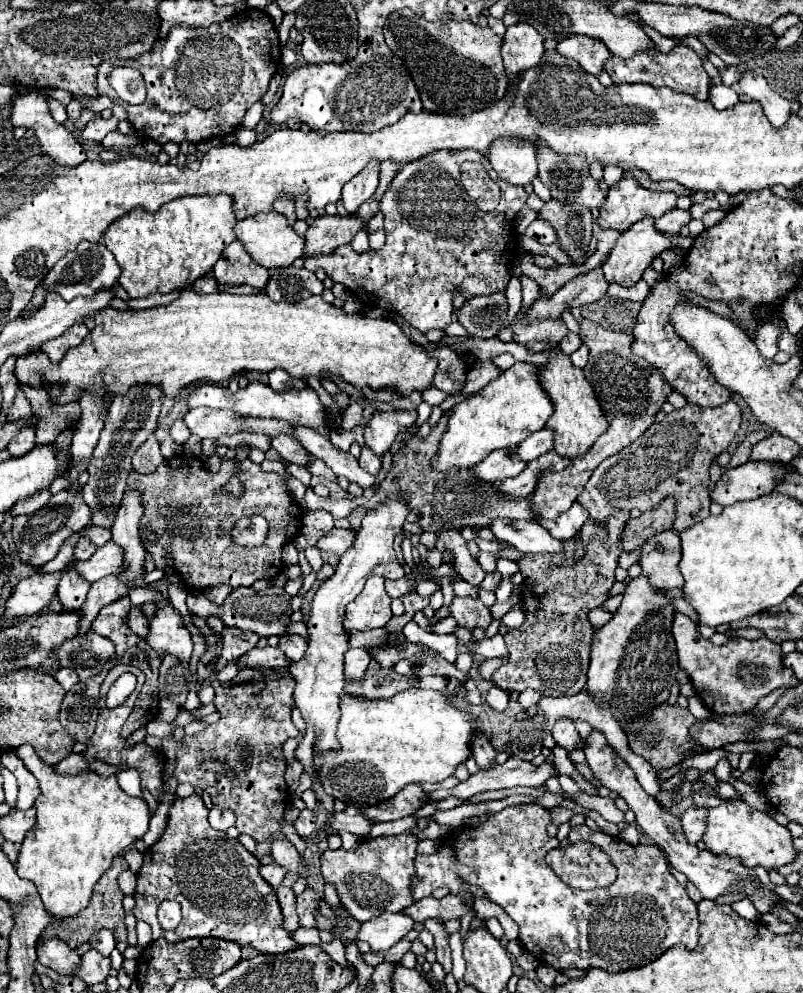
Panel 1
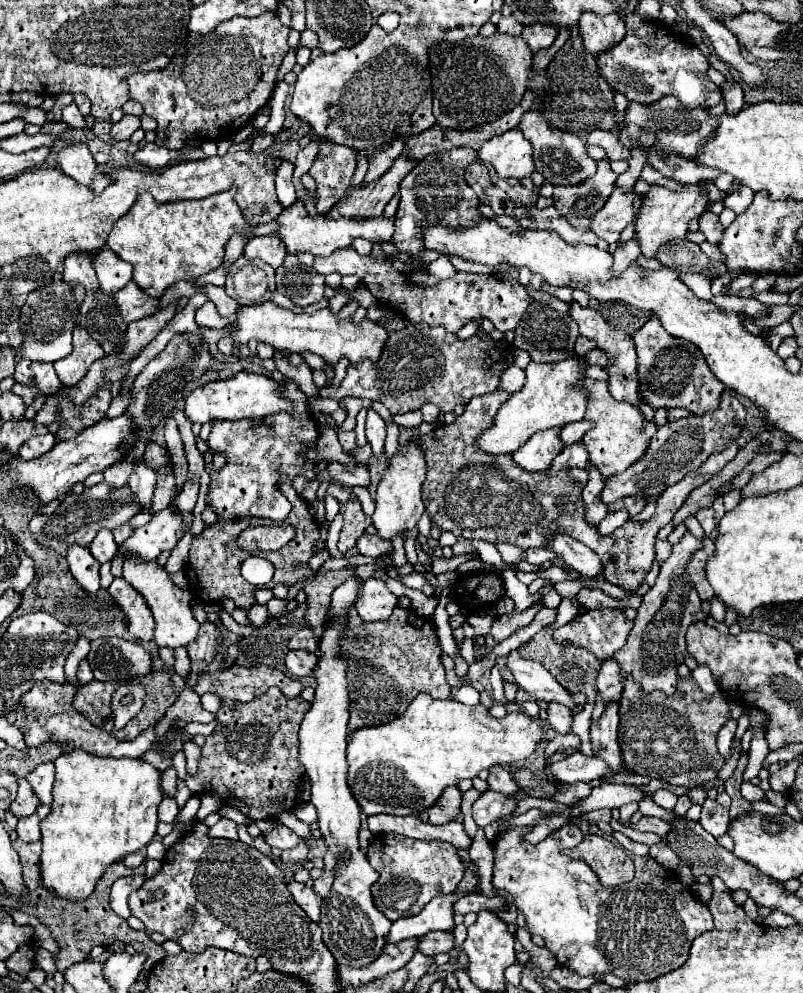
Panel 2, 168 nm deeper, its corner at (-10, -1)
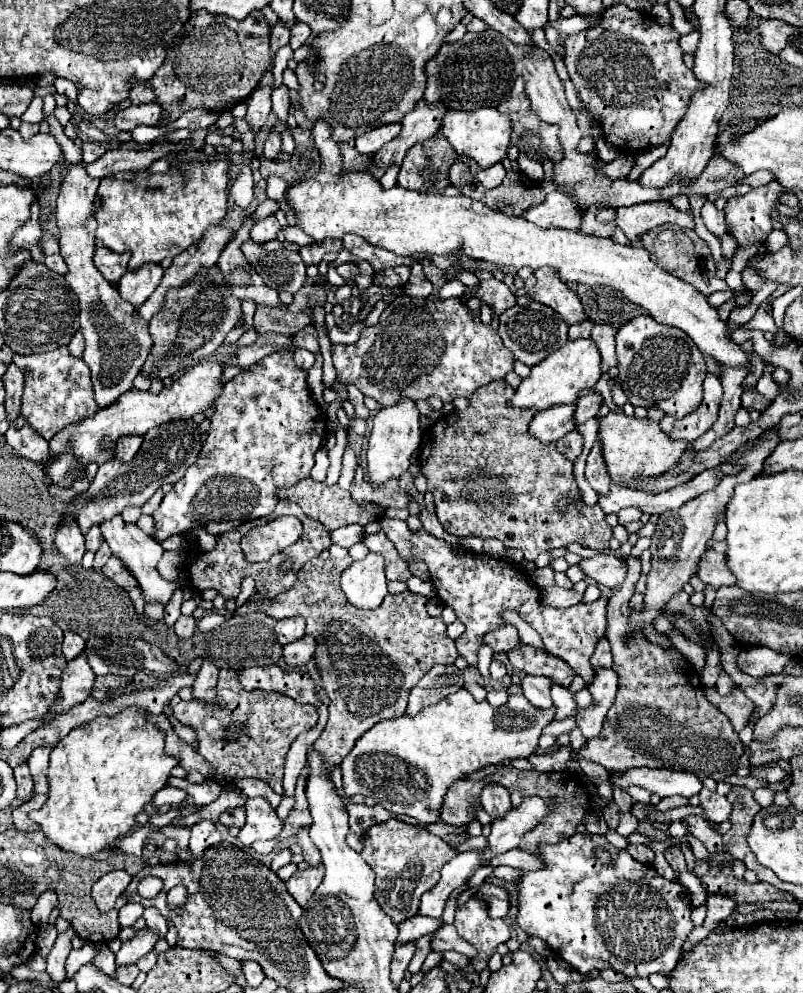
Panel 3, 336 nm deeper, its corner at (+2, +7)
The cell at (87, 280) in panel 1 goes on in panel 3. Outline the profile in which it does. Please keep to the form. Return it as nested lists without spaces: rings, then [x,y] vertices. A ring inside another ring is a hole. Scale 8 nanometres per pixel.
[[[98,247],[94,253],[94,265],[106,281],[116,283],[128,271],[128,253],[114,253],[106,247]]]

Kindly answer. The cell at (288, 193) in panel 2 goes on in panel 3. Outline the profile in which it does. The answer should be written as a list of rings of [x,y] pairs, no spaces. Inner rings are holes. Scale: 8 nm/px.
[[[272,131],[268,135],[268,139],[264,141],[264,157],[268,161],[276,161],[280,157],[280,147],[282,147],[282,139],[280,139],[280,133]]]

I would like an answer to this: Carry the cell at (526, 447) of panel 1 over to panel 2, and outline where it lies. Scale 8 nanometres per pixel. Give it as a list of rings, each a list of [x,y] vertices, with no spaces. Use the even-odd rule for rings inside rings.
[[[576,421],[574,425],[564,425],[560,437],[566,445],[572,445],[572,443],[578,443],[592,427],[594,427],[592,421]]]

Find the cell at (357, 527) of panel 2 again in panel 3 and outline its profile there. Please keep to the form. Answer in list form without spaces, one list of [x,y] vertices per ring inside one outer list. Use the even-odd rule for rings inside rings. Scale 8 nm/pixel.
[[[310,477],[304,479],[304,481],[300,481],[298,485],[292,485],[290,489],[282,489],[278,495],[280,495],[280,499],[290,499],[292,503],[300,505],[302,511],[304,511],[308,517],[312,517],[312,519],[324,523],[326,529],[330,529],[330,531],[334,531],[334,529],[338,529],[338,527],[344,527],[344,525],[350,525],[350,523],[366,525],[366,523],[370,523],[370,521],[374,521],[374,519],[380,519],[380,513],[384,511],[382,507],[372,509],[372,511],[366,511],[366,509],[358,507],[358,503],[350,497],[350,491],[344,491],[344,489],[340,489],[338,485],[326,487],[324,483],[316,483],[316,481],[310,479]]]

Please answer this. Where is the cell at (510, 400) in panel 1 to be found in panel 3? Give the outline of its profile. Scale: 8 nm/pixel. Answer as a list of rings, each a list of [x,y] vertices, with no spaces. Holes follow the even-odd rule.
[[[576,339],[568,341],[562,349],[550,353],[544,361],[532,367],[530,375],[522,379],[514,397],[510,399],[512,407],[544,411],[552,405],[570,405],[580,397],[580,391],[592,389],[600,379],[600,353],[592,339]]]

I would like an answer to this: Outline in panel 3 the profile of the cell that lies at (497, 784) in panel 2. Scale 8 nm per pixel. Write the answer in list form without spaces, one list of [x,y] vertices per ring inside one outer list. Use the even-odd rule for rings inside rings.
[[[486,785],[486,789],[482,789],[480,801],[482,801],[482,809],[492,819],[500,819],[512,809],[510,793],[506,793],[506,789],[502,789],[502,785]]]

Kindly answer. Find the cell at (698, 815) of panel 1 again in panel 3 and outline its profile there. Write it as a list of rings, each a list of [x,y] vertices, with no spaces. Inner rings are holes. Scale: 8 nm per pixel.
[[[702,789],[700,791],[700,807],[704,809],[704,817],[712,823],[722,823],[728,819],[732,807],[728,803],[726,797],[710,791],[710,789]]]

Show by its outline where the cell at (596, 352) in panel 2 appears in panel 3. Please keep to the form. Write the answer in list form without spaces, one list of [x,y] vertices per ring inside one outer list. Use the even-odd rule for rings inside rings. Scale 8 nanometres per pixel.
[[[594,325],[590,338],[596,343],[601,355],[601,370],[605,374],[612,367],[617,366],[615,352],[615,335],[618,328],[610,325]]]

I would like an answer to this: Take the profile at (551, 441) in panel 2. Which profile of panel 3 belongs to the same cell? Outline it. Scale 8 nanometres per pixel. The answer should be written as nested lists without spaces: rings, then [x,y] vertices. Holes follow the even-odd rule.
[[[554,405],[534,415],[530,421],[530,435],[542,443],[554,443],[574,427],[574,405]]]

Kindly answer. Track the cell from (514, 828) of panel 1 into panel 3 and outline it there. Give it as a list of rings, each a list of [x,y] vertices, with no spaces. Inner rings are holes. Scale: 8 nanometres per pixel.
[[[574,833],[574,837],[566,837],[558,845],[542,845],[536,855],[544,861],[544,867],[536,871],[520,869],[520,879],[516,879],[516,923],[528,935],[540,937],[578,973],[590,973],[590,969],[610,967],[626,977],[648,977],[652,973],[666,975],[676,967],[682,955],[682,945],[692,931],[692,901],[684,893],[684,887],[680,883],[664,879],[654,867],[636,861],[626,849],[616,849],[606,841],[604,835]],[[594,845],[606,845],[606,849],[616,859],[614,867],[604,867],[592,857]]]

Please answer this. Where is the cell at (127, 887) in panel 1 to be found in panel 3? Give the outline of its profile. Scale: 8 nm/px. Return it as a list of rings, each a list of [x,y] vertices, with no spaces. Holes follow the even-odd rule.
[[[110,871],[100,877],[100,881],[92,887],[92,899],[100,911],[114,909],[118,895],[128,887],[130,875],[126,871]]]

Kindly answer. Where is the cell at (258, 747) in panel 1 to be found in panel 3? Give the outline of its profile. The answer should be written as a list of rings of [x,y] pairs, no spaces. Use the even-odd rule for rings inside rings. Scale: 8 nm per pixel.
[[[222,669],[220,671],[218,685],[216,685],[216,701],[212,701],[212,703],[206,703],[206,701],[200,701],[200,699],[180,701],[172,709],[172,715],[182,725],[194,729],[194,733],[198,737],[196,753],[200,753],[206,761],[210,761],[210,765],[216,771],[216,777],[226,777],[226,779],[254,777],[254,779],[266,781],[272,787],[272,791],[278,793],[278,795],[284,793],[282,791],[282,775],[284,775],[286,753],[288,753],[292,741],[296,739],[296,735],[300,735],[302,731],[308,731],[318,721],[318,713],[316,713],[314,707],[300,707],[294,699],[290,699],[286,695],[258,691],[258,689],[244,691],[232,669]]]

